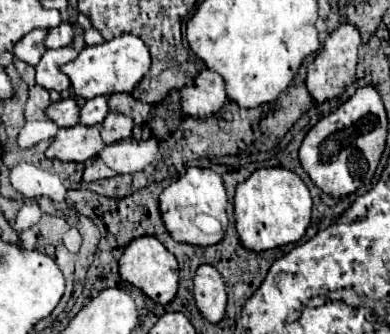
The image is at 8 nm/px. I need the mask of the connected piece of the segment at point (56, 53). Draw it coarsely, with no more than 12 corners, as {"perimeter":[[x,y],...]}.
{"perimeter":[[67,45],[41,57],[37,83],[47,91],[65,91],[71,81],[61,65],[77,51]]}

